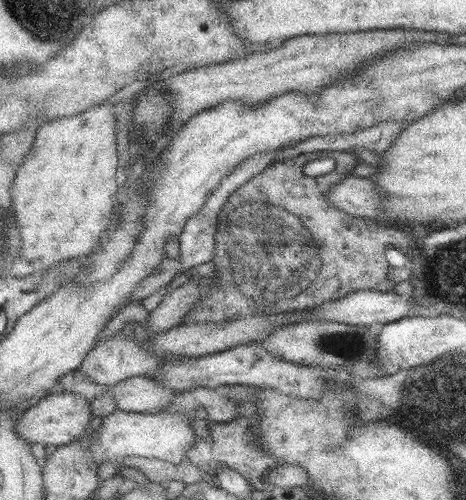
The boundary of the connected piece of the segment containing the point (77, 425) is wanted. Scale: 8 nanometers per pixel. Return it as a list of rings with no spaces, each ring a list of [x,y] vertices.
[[[51,392],[40,397],[36,402],[24,407],[18,422],[18,433],[21,438],[32,444],[61,446],[73,443],[87,430],[91,422],[91,402],[73,392]]]

